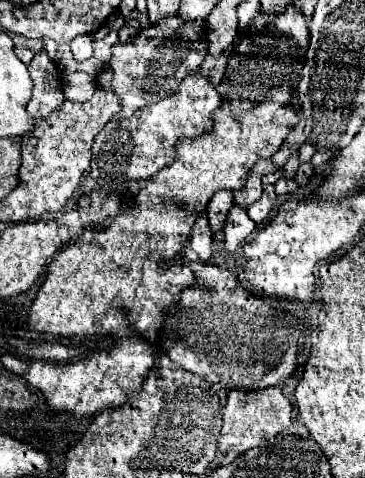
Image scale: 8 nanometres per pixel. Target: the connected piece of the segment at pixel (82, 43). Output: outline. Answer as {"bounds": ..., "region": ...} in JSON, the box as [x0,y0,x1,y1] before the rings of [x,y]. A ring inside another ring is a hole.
{"bounds":[71,36,93,62],"region":[[[77,36],[71,42],[71,50],[73,50],[75,60],[79,60],[79,62],[91,58],[91,54],[93,54],[93,40],[91,40],[91,36]]]}

